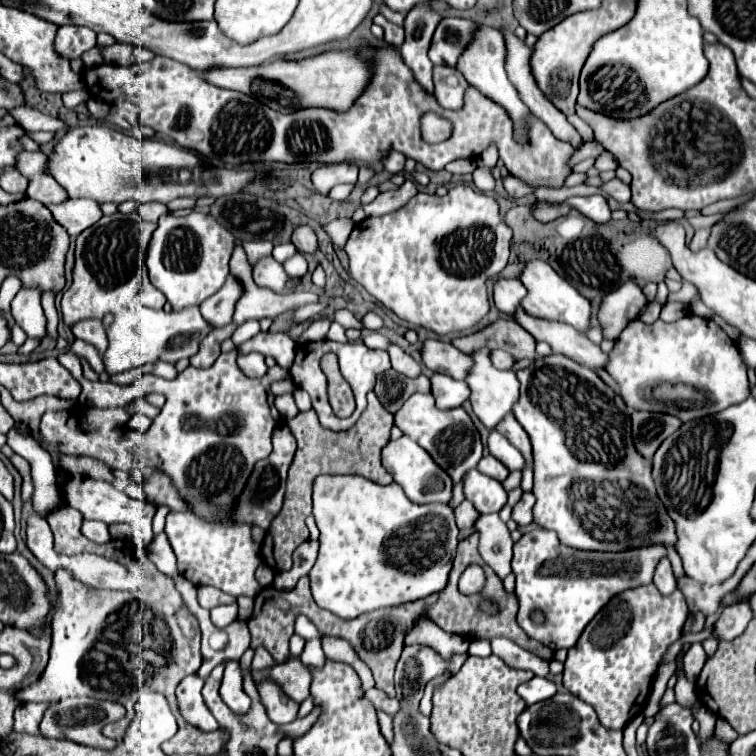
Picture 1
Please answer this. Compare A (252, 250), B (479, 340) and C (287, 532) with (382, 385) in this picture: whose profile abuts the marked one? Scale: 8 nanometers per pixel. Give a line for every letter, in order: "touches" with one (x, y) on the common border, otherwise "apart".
A: apart
B: apart
C: touches (381, 404)

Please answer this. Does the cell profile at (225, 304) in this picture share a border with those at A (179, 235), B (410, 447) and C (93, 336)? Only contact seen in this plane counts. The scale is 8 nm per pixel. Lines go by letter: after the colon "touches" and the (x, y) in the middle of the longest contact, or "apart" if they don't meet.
A: touches (216, 291)
B: apart
C: apart

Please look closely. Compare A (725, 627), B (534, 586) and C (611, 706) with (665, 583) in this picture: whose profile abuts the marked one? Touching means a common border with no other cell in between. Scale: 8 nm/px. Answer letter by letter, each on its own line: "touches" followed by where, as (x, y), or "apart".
A: apart
B: touches (655, 568)
C: touches (660, 591)

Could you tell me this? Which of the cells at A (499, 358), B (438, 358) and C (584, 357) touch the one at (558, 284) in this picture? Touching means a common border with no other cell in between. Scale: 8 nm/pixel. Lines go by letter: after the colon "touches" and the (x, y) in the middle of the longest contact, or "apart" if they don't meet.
A: apart
B: apart
C: touches (550, 319)

